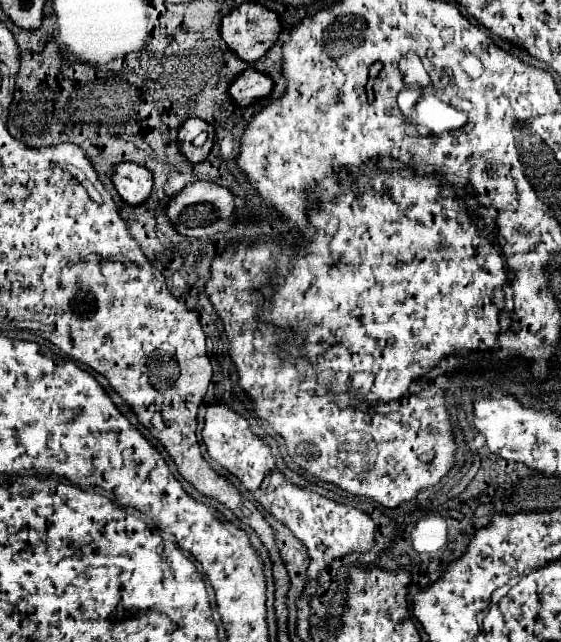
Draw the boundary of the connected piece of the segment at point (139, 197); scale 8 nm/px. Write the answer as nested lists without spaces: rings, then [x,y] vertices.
[[[119,163],[113,175],[121,199],[129,205],[139,205],[149,199],[153,189],[153,175],[137,163]]]

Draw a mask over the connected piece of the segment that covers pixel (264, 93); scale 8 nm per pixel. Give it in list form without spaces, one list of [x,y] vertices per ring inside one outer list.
[[[245,69],[229,89],[229,95],[239,107],[249,107],[257,101],[263,101],[273,91],[273,79],[267,73]]]

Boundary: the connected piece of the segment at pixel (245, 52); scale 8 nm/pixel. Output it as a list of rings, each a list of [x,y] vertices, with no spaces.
[[[253,1],[235,7],[221,21],[221,35],[223,35],[225,43],[229,45],[229,49],[235,51],[243,61],[249,61],[249,63],[261,59],[271,49],[271,45],[277,43],[281,31],[283,31],[281,17],[275,11],[263,7],[261,3],[253,3]]]

